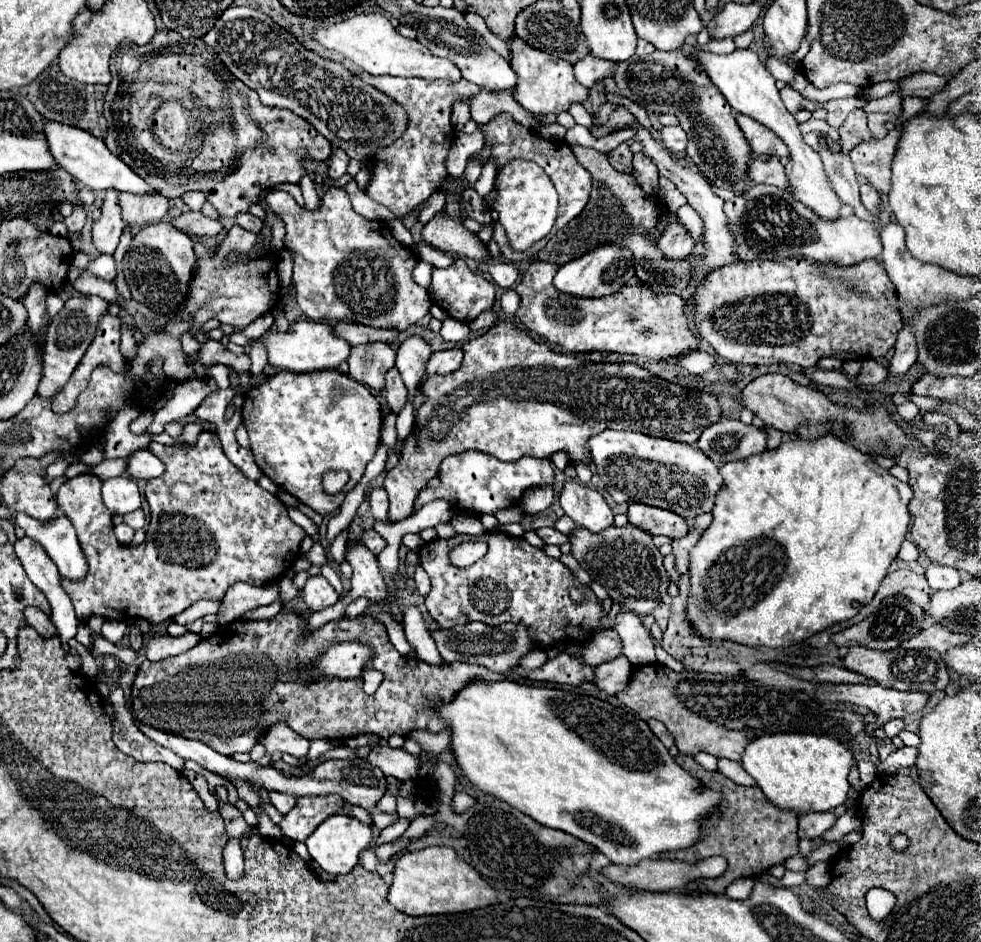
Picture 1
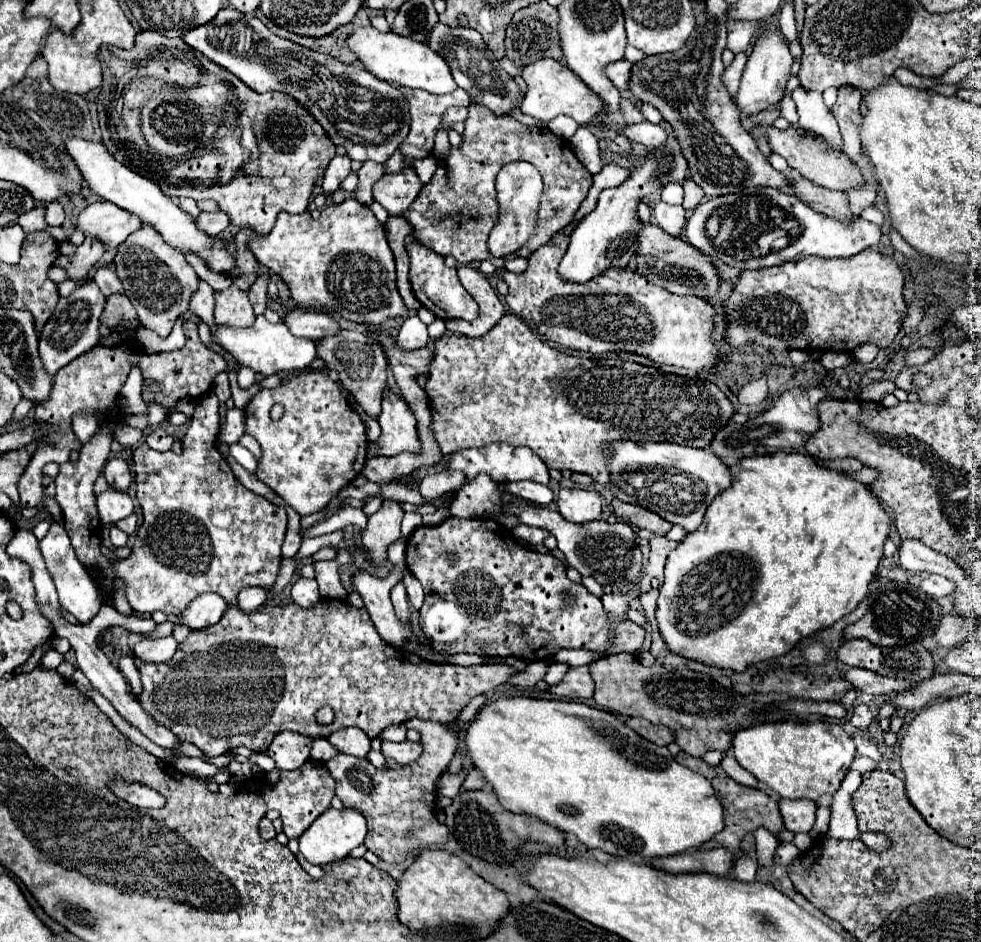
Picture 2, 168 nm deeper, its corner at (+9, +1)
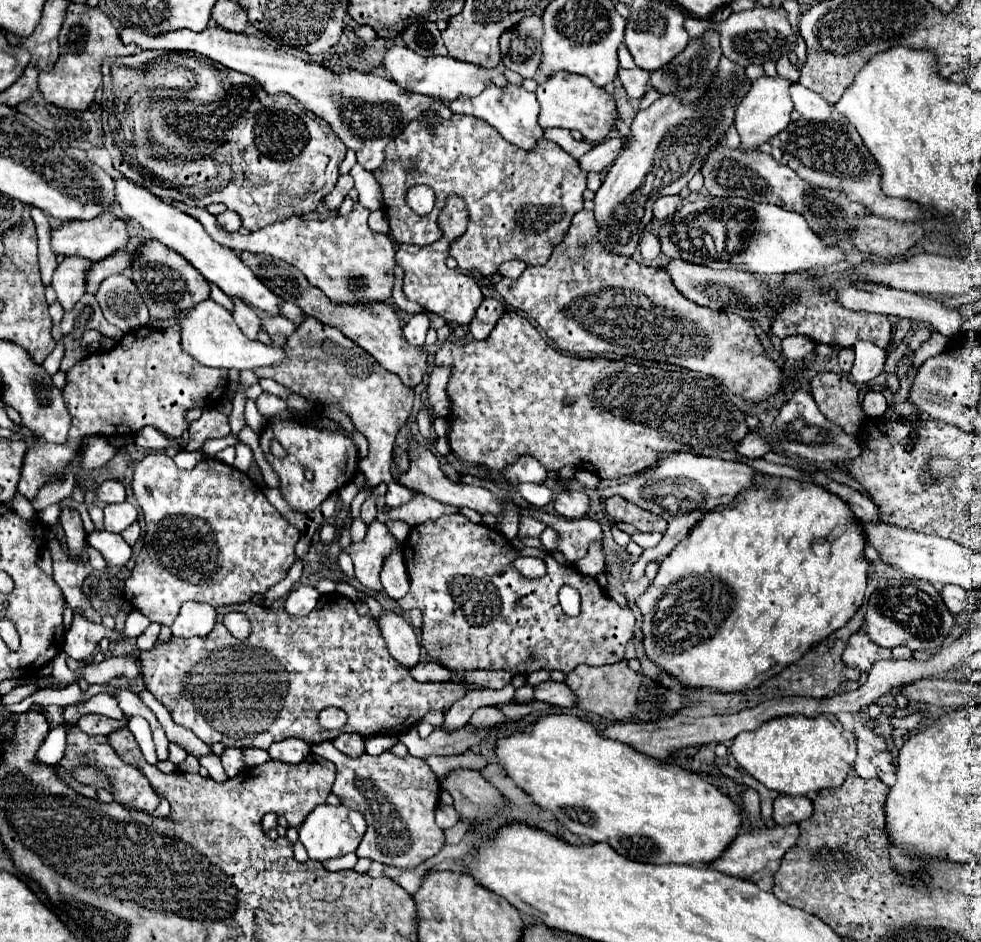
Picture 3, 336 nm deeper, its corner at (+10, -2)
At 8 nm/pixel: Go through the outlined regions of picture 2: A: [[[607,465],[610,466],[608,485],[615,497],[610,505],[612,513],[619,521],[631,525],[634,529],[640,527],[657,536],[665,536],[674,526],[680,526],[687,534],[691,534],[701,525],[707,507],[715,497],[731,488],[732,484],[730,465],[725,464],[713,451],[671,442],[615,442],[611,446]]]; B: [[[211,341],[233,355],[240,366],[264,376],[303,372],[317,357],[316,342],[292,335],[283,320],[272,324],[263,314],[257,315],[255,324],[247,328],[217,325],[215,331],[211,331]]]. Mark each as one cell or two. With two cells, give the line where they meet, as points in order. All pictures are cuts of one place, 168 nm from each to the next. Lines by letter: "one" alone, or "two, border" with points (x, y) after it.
A: two, border (615, 498), (647, 508), (674, 525)
B: one

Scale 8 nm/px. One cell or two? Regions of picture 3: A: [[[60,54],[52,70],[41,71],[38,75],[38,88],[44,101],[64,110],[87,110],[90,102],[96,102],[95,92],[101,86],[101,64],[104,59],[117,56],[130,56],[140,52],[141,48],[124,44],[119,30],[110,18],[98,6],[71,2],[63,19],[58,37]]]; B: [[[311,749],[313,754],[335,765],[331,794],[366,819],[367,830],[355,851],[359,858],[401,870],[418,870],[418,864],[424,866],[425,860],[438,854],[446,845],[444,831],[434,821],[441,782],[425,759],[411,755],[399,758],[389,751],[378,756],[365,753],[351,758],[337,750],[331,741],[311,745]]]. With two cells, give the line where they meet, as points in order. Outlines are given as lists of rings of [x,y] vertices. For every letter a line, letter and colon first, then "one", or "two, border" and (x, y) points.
A: one
B: one

